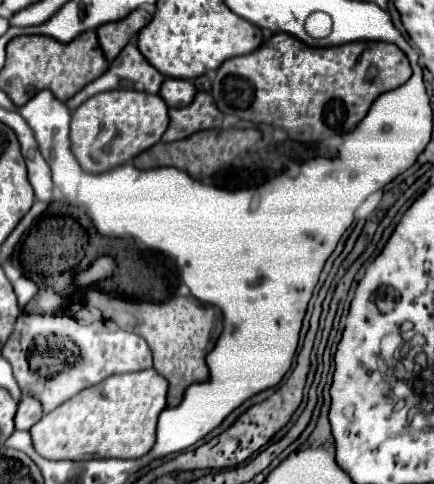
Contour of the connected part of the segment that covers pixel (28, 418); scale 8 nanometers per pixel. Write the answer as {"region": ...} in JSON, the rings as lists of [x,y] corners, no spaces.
{"region":[[[24,396],[16,412],[16,430],[30,430],[42,418],[42,404],[36,398]]]}

